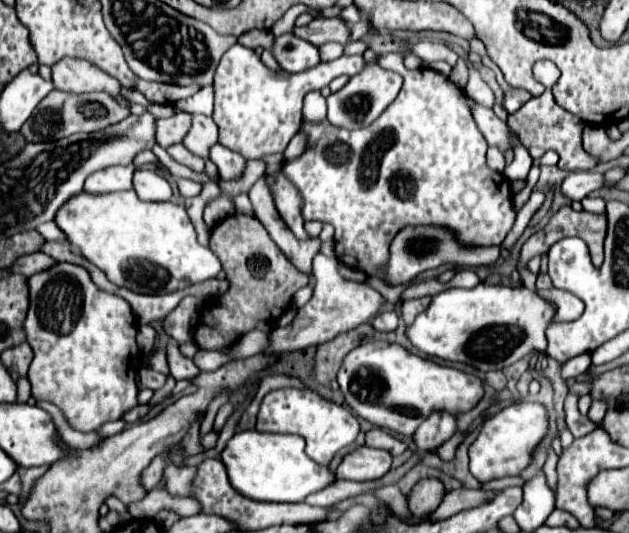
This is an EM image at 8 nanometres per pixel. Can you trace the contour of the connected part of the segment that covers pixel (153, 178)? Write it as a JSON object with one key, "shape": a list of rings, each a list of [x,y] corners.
{"shape":[[[137,169],[133,177],[135,191],[143,201],[169,201],[173,197],[173,189],[167,179],[149,169]]]}

